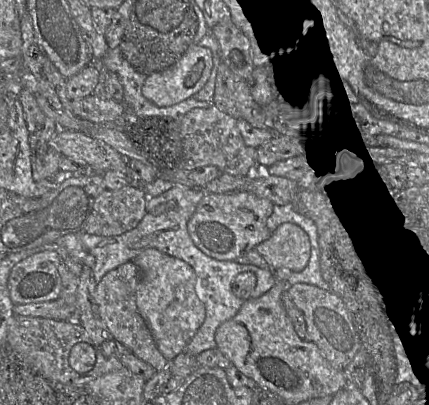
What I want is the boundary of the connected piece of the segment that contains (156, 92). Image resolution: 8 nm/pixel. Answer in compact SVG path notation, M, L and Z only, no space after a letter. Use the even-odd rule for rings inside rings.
M191 44L173 66L147 76L142 93L158 107L168 107L193 97L207 83L213 68L213 57L209 48Z

